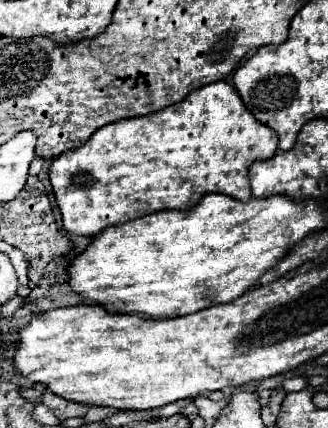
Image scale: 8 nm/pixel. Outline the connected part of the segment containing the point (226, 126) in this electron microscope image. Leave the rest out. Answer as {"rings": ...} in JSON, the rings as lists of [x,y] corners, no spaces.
{"rings":[[[219,81],[195,89],[185,101],[169,105],[167,109],[145,117],[123,119],[95,131],[83,147],[67,151],[51,161],[49,179],[61,209],[65,231],[93,237],[111,225],[121,225],[155,211],[193,209],[207,193],[231,195],[233,199],[245,203],[251,199],[247,177],[249,165],[271,159],[275,153],[277,133],[271,127],[261,125],[245,109],[233,85]]]}

